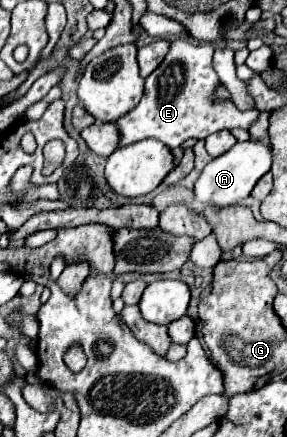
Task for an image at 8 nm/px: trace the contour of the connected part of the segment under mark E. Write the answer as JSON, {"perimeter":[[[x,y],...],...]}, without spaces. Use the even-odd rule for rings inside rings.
{"perimeter":[[[177,38],[171,44],[167,56],[159,64],[155,72],[145,78],[145,94],[141,102],[131,108],[123,118],[117,120],[121,130],[121,144],[127,146],[139,142],[143,138],[157,138],[165,146],[179,148],[185,140],[205,140],[209,134],[231,128],[249,128],[253,120],[257,120],[257,110],[237,110],[231,102],[213,102],[213,90],[219,84],[219,78],[213,70],[213,52],[211,44],[193,44],[185,38]],[[185,74],[189,84],[169,84],[177,82],[177,76]]]}

